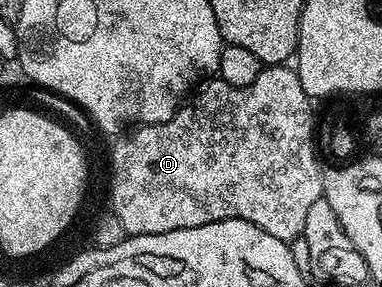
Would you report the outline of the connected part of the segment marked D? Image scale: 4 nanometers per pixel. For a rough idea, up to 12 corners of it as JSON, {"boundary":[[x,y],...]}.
{"boundary":[[298,70],[212,78],[114,140],[127,235],[240,219],[323,198]]}

